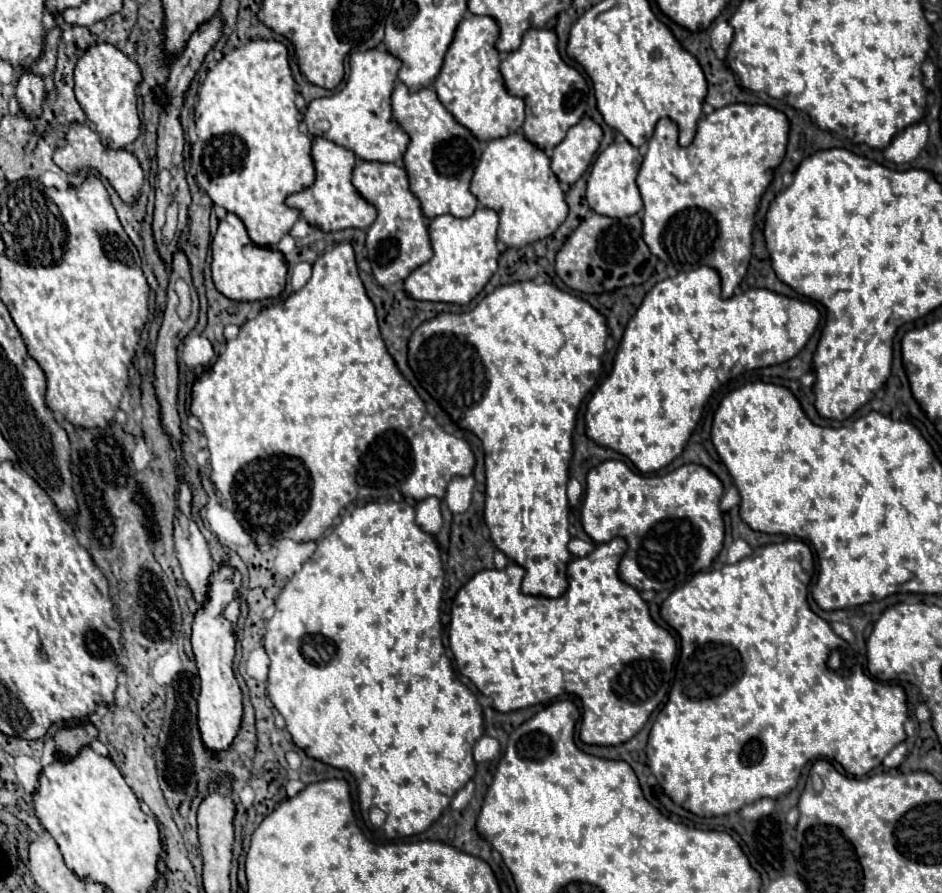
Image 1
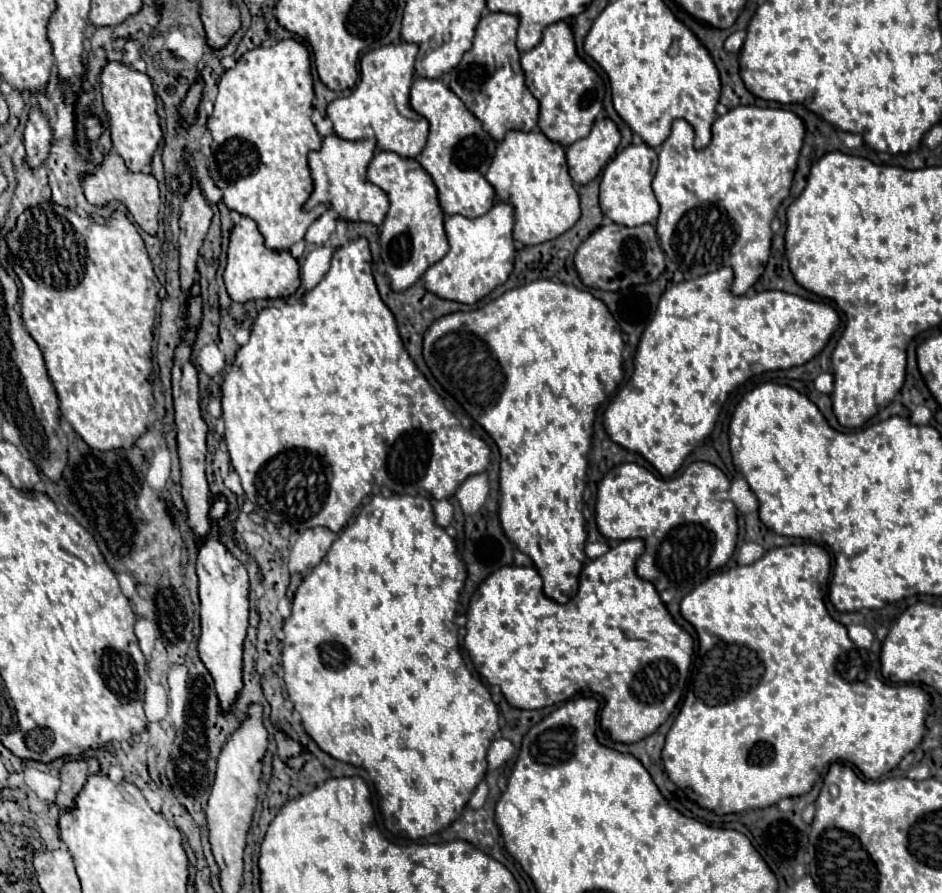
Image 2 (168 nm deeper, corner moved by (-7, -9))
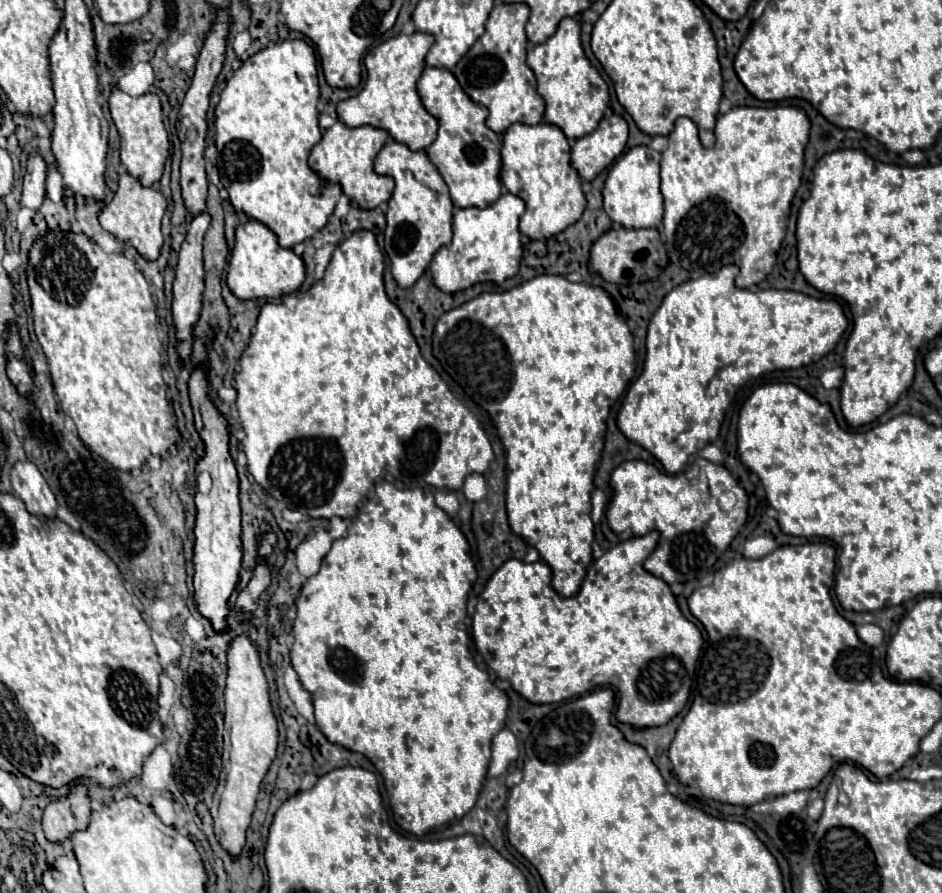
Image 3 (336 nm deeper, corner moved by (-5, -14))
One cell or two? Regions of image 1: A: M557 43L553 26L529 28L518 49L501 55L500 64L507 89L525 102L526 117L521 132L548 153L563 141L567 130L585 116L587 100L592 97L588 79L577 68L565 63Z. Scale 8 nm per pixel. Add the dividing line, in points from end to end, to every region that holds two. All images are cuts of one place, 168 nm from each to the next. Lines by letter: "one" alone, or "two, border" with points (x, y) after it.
A: one

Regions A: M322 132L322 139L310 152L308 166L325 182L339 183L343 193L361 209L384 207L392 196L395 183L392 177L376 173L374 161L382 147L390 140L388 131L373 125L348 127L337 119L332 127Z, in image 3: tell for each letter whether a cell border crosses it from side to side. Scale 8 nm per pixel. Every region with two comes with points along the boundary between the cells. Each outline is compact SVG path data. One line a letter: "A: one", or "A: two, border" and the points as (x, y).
A: one

